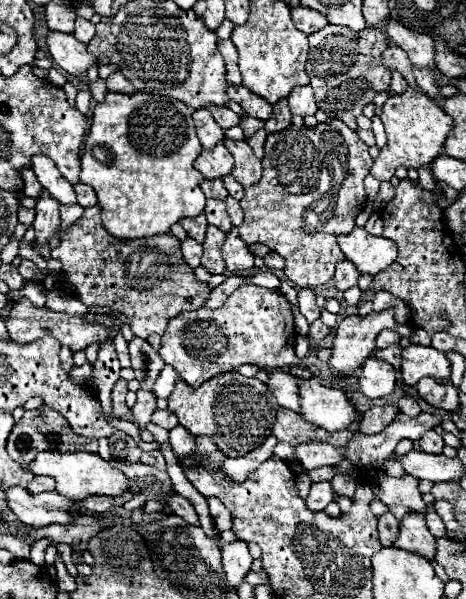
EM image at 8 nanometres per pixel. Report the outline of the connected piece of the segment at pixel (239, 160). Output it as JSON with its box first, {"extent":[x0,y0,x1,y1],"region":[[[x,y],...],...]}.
{"extent":[225,140,261,186],"region":[[[225,140],[227,150],[235,158],[233,176],[241,186],[253,186],[261,180],[261,160],[253,156],[251,146],[245,140]]]}

